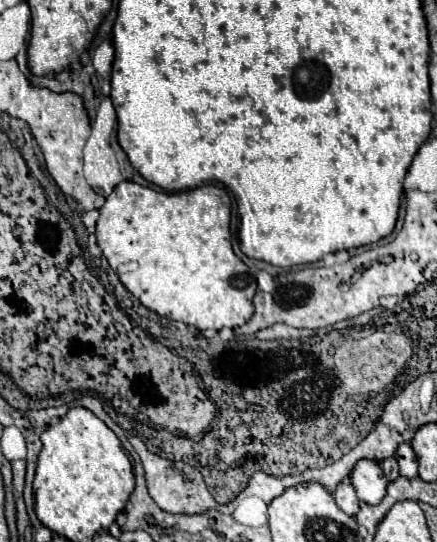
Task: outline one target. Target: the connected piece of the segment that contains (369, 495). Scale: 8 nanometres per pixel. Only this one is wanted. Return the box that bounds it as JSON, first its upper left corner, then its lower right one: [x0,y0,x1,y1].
[351,459,389,505]

